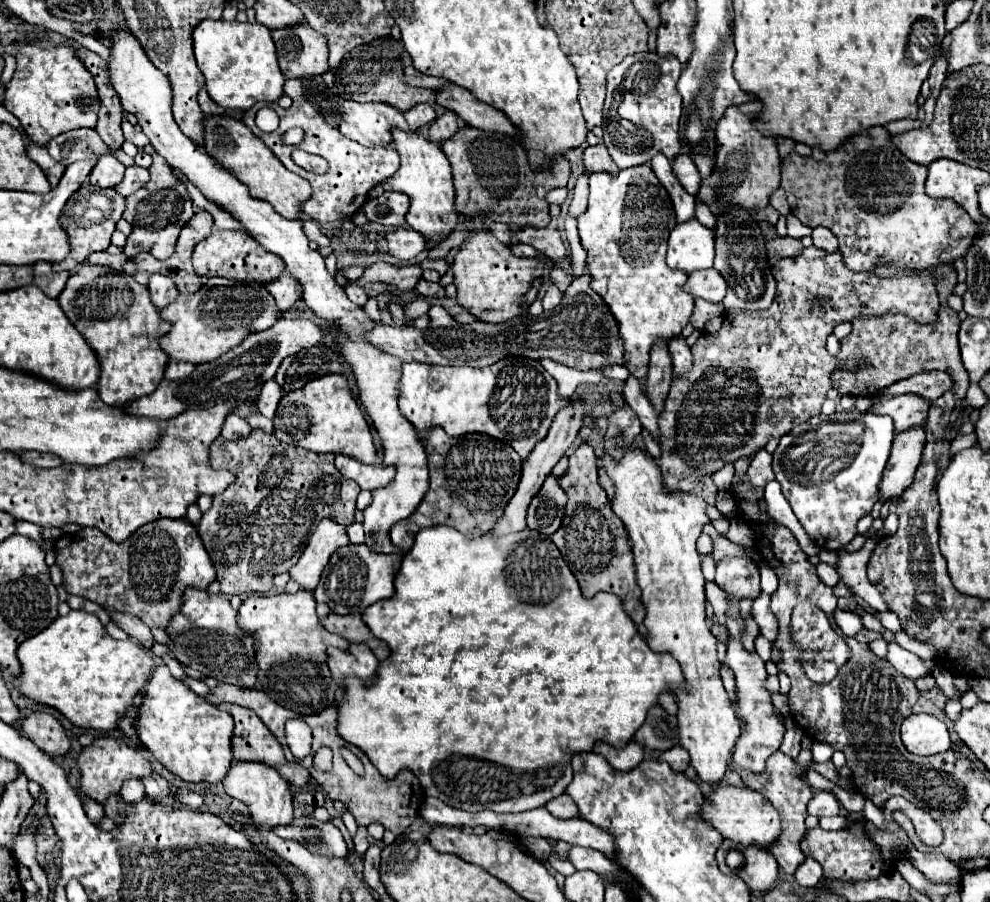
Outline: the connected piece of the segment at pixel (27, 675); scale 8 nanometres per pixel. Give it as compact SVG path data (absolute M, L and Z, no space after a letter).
M70 611L66 617L58 617L54 625L30 637L30 641L24 641L18 647L16 657L22 665L22 673L12 679L14 689L18 689L24 697L32 699L34 703L58 709L76 727L99 731L116 729L118 719L126 715L134 695L146 685L146 679L152 671L152 657L146 649L142 649L140 643L132 639L112 639L106 633L104 625L98 621L98 617L84 611Z

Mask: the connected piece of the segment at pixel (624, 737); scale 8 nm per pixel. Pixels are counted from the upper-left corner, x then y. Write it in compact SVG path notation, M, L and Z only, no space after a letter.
M426 527L416 535L414 547L406 553L396 579L392 599L370 605L362 613L362 621L370 631L388 643L390 657L378 665L374 685L364 685L360 679L350 677L344 685L344 695L338 701L336 731L346 743L362 749L384 779L394 779L400 771L410 769L426 795L446 801L464 811L496 811L496 813L520 813L536 807L544 807L550 799L562 795L572 781L570 759L578 751L592 751L596 741L610 743L614 747L626 745L640 729L650 705L658 703L658 695L668 691L668 685L680 687L684 683L680 665L666 653L658 655L648 649L648 643L638 635L636 625L626 617L622 603L610 593L598 593L592 599L582 597L580 587L558 547L548 535L524 529L514 535L494 537L480 535L474 539L464 537L452 527Z

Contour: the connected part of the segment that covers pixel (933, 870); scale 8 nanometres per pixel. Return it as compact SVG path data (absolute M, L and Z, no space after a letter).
M906 841L906 859L912 861L912 865L924 873L924 877L932 883L952 883L956 881L962 871L958 865L954 865L946 855L942 853L920 853L912 845L912 841Z

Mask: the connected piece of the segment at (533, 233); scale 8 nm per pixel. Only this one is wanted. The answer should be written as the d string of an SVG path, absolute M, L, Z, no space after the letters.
M548 225L542 229L540 227L520 227L520 229L516 229L516 239L520 243L532 245L536 251L544 253L556 265L564 265L566 247L562 243L560 231L554 225Z

